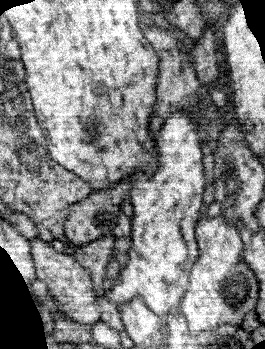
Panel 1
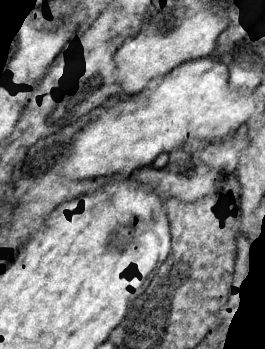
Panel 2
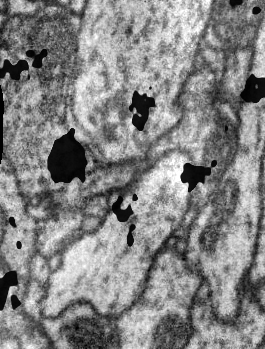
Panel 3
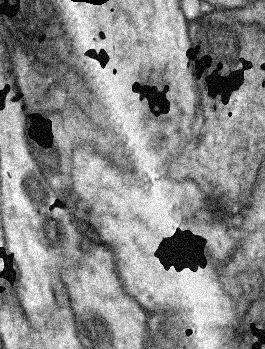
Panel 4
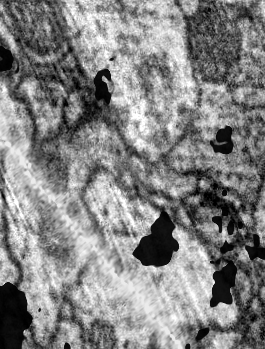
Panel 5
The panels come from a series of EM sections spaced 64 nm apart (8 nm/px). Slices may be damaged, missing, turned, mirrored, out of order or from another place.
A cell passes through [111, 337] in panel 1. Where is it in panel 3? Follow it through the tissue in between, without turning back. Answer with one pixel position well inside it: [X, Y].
[31, 304]

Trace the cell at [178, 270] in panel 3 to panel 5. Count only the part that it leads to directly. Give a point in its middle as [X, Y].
[121, 333]

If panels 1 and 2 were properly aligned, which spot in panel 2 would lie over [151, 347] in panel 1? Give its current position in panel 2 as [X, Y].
[256, 53]

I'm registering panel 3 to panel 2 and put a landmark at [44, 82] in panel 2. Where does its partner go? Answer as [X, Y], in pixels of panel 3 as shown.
[253, 216]

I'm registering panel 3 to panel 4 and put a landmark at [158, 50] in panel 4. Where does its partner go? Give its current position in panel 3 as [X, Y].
[110, 41]

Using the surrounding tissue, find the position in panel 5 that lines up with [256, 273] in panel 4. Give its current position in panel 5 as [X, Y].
[256, 269]

